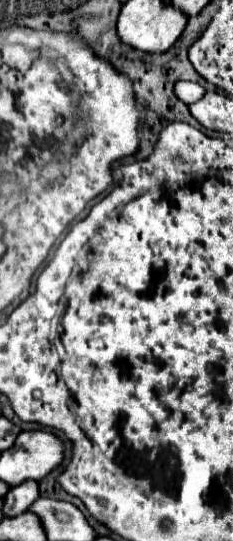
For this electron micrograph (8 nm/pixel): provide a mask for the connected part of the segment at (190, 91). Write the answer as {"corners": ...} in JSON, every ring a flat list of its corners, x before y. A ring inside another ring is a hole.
{"corners":[[177,82,175,84,175,94,177,94,179,100,183,100,187,104,193,104,195,100,203,98,205,88,201,84,197,84,197,82]]}

